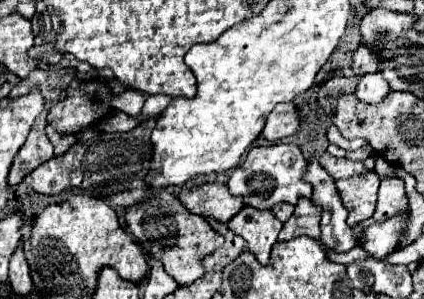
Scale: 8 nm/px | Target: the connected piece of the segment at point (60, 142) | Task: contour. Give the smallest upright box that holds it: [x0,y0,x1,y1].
[45,124,76,156]

